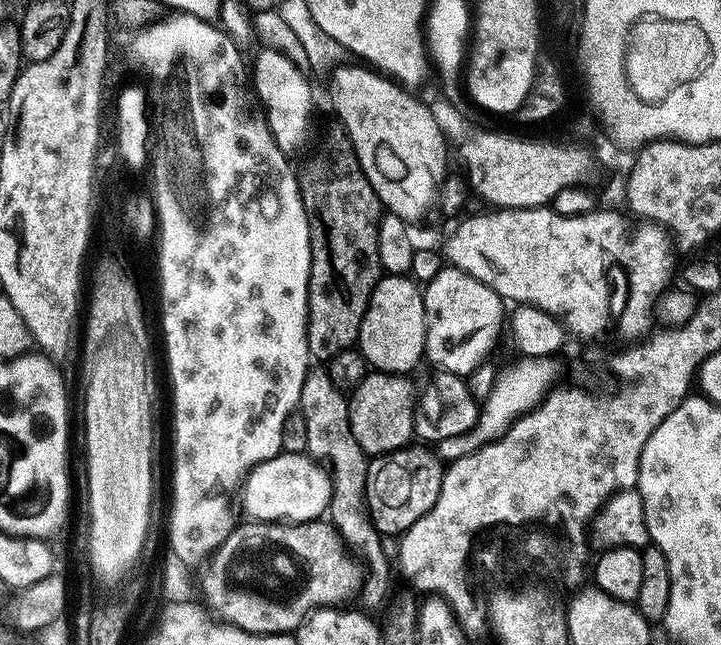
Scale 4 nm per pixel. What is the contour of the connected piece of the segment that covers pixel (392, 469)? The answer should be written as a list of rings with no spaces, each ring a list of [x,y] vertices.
[[[409,446],[388,452],[385,456],[371,457],[366,478],[366,494],[364,500],[368,504],[368,515],[376,531],[385,537],[399,537],[422,514],[426,514],[434,506],[440,493],[445,465],[431,452],[431,447]]]

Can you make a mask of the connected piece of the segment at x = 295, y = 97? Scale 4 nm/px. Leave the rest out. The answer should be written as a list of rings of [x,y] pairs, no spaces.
[[[264,50],[252,68],[252,85],[271,128],[271,134],[286,154],[292,154],[306,138],[312,94],[305,73],[278,51]]]

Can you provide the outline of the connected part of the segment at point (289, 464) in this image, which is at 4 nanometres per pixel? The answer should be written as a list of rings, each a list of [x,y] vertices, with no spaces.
[[[281,451],[280,455],[270,458],[266,462],[262,462],[256,468],[248,473],[248,477],[244,479],[242,485],[242,493],[244,492],[244,508],[249,512],[251,519],[256,522],[291,522],[301,524],[307,520],[319,520],[328,512],[328,504],[332,501],[332,477],[329,469],[325,467],[321,461],[305,454],[304,452],[285,452]]]

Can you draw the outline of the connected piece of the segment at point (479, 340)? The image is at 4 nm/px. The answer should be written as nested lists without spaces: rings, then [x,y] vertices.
[[[445,266],[430,283],[423,285],[424,309],[426,310],[426,342],[424,350],[427,359],[436,363],[437,369],[454,372],[467,377],[473,370],[489,359],[492,347],[500,340],[500,331],[506,328],[505,301],[490,286],[478,282],[470,273],[451,266]]]

